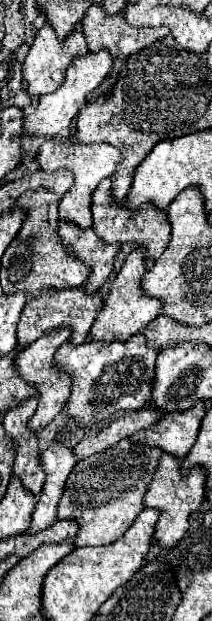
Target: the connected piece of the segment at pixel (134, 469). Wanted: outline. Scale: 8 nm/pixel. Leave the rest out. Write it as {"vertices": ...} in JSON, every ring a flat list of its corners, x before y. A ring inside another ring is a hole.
{"vertices":[[123,438,115,446,77,462,73,474,67,478,57,516,79,522,81,530,75,538,77,546,105,546,119,540,129,530,137,514,143,510,143,496,153,480,159,458,159,448,145,446,133,438]]}

